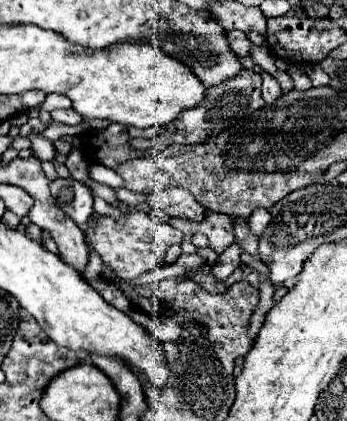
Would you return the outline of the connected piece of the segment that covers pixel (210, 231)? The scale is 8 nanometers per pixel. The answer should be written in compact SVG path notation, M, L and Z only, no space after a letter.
M205 212L203 222L191 222L180 218L171 218L169 224L184 234L194 234L194 232L203 232L209 238L209 246L221 254L225 246L235 242L233 234L233 220L231 216L217 214L217 212Z

